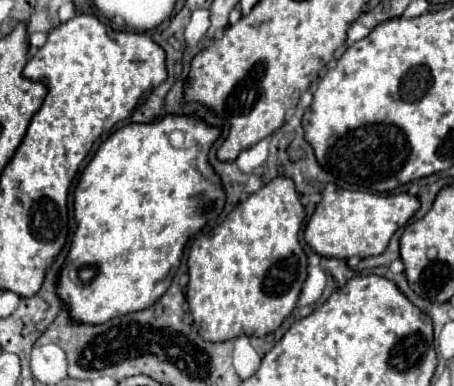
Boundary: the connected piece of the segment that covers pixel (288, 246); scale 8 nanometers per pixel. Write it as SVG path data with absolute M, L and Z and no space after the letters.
M275 177L257 193L241 201L219 227L191 243L187 305L195 325L199 327L199 335L205 341L219 343L241 335L263 337L275 331L295 309L301 285L307 279L307 257L299 245L299 229L303 219L305 209L299 201L293 181L287 177Z

